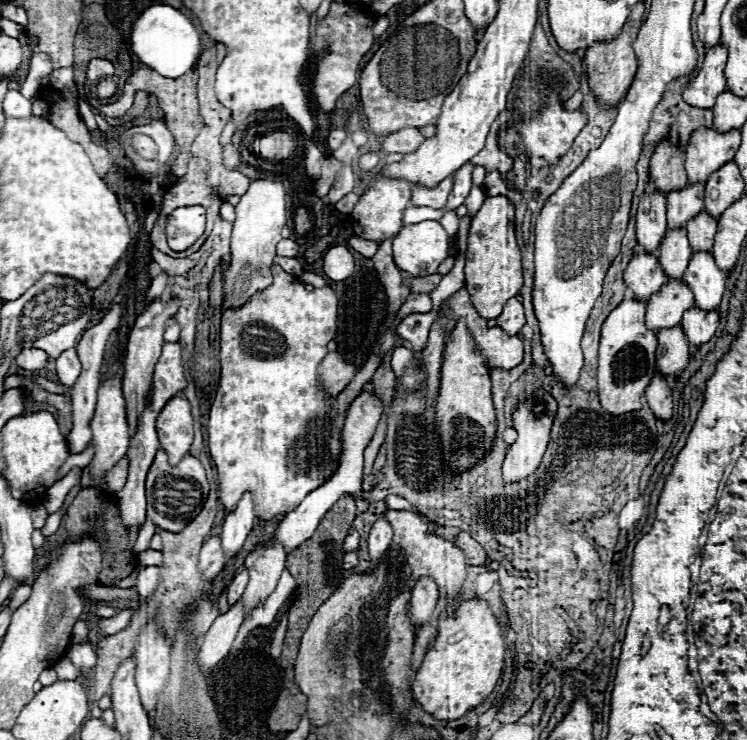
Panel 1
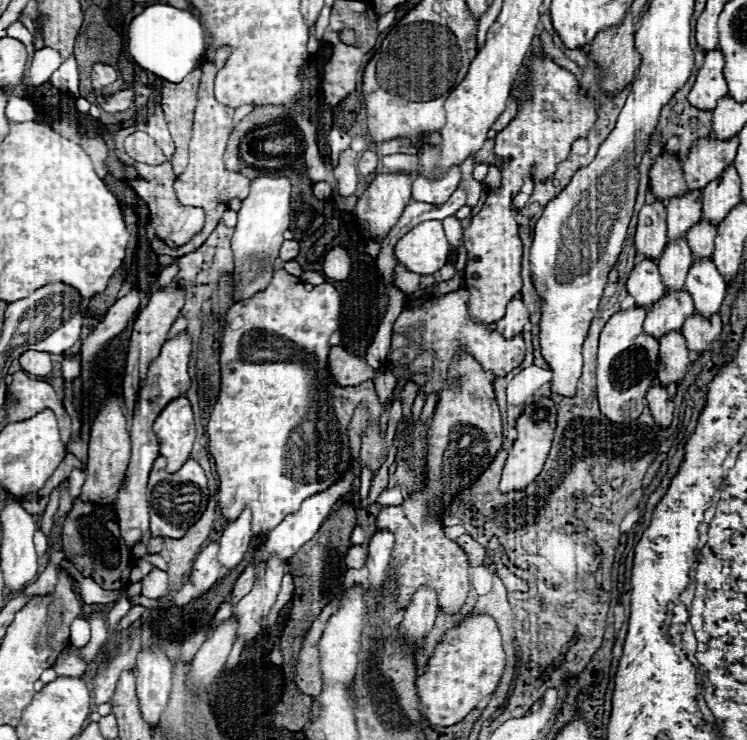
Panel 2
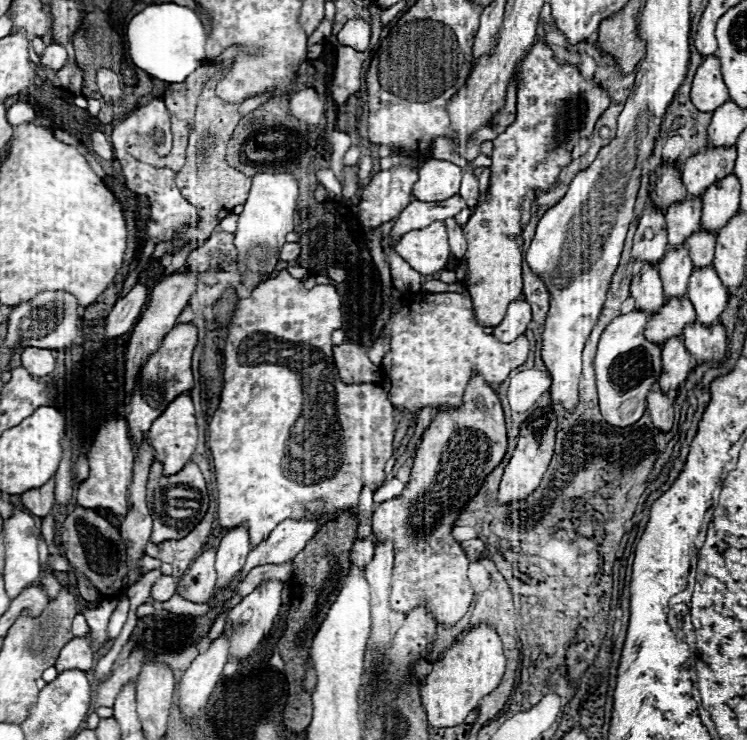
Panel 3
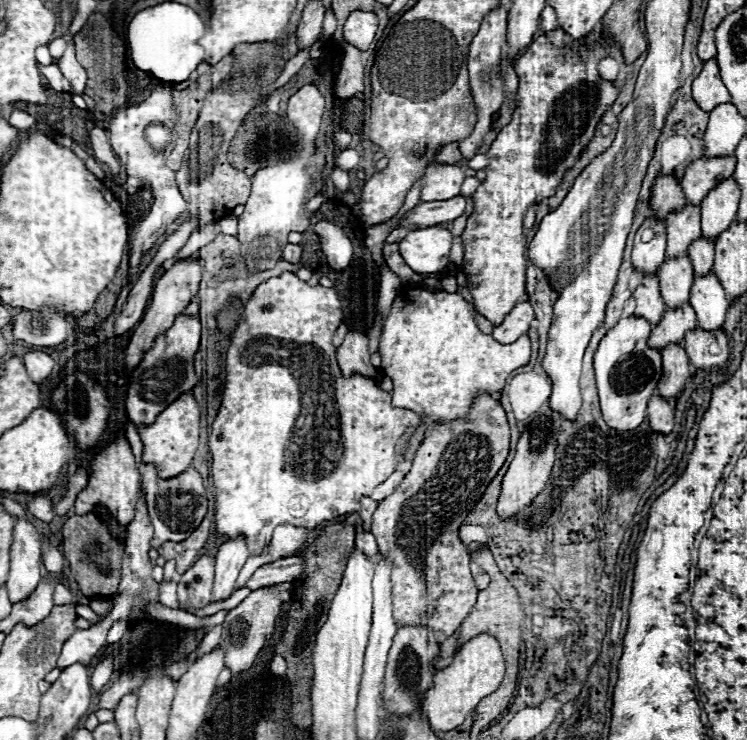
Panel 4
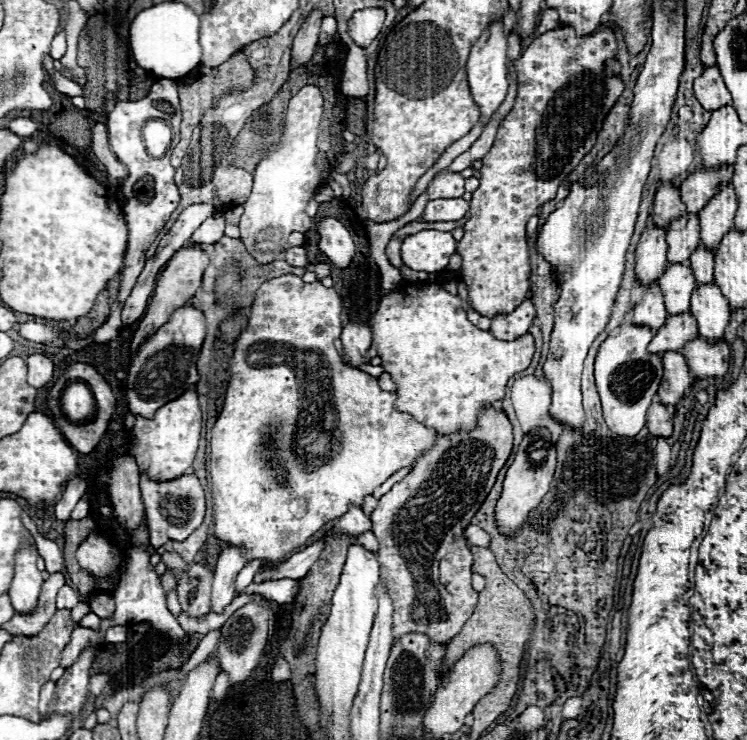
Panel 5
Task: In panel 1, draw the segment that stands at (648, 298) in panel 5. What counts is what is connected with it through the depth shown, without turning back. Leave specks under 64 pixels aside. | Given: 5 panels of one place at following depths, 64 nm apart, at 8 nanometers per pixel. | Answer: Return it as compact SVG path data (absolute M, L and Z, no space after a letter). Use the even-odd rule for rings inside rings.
M636 252L624 270L624 282L638 300L648 300L660 290L666 276L660 268L658 256L652 252Z

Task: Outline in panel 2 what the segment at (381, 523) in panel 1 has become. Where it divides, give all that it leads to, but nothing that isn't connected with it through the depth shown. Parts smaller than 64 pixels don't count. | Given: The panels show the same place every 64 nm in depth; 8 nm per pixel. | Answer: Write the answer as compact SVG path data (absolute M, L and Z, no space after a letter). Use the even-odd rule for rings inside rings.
M376 530L370 536L366 568L370 572L368 584L370 584L372 590L380 590L382 584L386 582L386 578L388 578L386 570L388 570L388 562L390 562L390 554L392 554L392 544L394 544L392 532Z

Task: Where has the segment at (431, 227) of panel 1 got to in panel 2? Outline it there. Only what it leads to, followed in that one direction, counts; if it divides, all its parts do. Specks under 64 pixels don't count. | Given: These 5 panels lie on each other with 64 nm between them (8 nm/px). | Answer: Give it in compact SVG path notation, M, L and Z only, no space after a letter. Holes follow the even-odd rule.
M428 220L406 232L394 248L396 260L410 272L428 276L438 272L450 254L450 244L444 236L440 220Z

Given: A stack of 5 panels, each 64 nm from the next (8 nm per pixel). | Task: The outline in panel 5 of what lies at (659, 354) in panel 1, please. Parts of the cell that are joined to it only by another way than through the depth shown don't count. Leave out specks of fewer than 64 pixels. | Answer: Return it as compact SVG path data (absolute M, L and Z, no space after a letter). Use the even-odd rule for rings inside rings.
M664 352L664 376L658 388L658 398L662 404L674 406L682 400L684 392L690 388L694 378L690 376L690 368L682 356L682 352Z

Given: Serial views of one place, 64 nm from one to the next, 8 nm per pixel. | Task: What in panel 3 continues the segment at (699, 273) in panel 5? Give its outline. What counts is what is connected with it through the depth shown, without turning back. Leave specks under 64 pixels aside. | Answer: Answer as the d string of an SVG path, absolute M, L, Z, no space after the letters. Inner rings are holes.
M700 230L700 232L696 232L696 236L688 238L688 248L690 248L694 268L704 268L704 266L712 264L714 244L716 244L716 234L714 232Z

